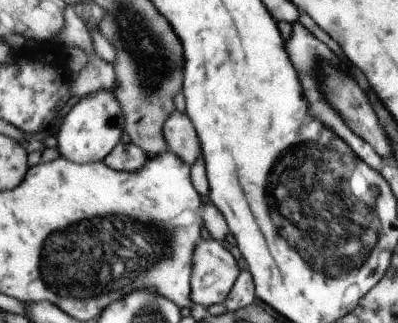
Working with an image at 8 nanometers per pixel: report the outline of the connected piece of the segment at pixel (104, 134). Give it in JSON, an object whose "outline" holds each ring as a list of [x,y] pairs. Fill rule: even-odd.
{"outline":[[[99,90],[81,96],[69,109],[60,123],[55,137],[59,157],[76,164],[103,162],[105,157],[117,146],[123,133],[123,116],[120,103],[109,91]]]}

